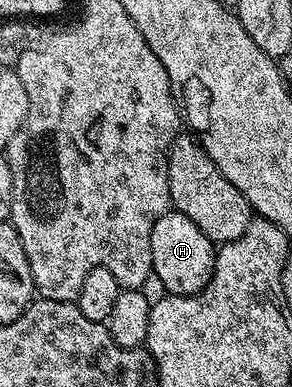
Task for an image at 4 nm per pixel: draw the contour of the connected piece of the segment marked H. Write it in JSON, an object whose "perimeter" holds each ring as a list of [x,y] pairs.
{"perimeter":[[[175,211],[163,213],[154,223],[154,231],[150,235],[150,255],[152,256],[152,272],[157,273],[165,284],[167,292],[177,297],[189,297],[192,293],[200,293],[210,283],[212,272],[216,269],[217,246],[186,219],[186,215]]]}

